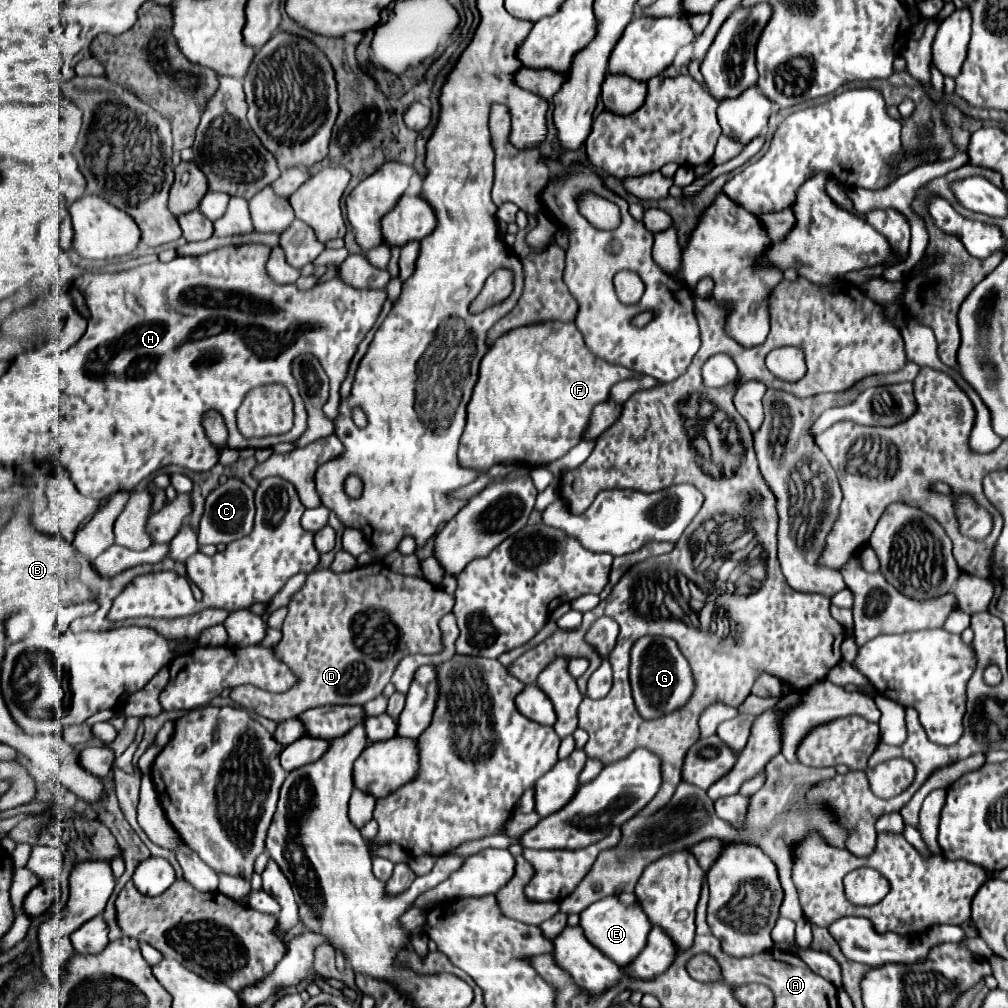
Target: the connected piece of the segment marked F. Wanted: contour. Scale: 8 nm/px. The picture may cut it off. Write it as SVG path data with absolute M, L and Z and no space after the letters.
M532 324L500 336L480 364L480 378L468 404L468 422L458 448L460 466L486 472L510 458L528 466L562 458L578 444L592 408L610 396L610 388L616 382L630 376L636 376L636 372L588 352L576 324Z

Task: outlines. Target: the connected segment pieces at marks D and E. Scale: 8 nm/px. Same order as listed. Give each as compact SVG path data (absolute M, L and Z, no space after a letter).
M384 564L356 566L350 572L334 574L330 570L314 570L306 576L304 586L290 596L288 614L282 626L282 640L276 646L276 654L296 672L300 678L294 688L284 694L270 694L252 686L232 688L230 698L258 716L264 716L274 722L284 722L296 718L302 712L326 704L366 704L382 694L384 686L390 682L398 662L408 654L438 654L442 652L442 636L438 622L444 614L452 612L454 596L436 592L436 588L416 576L404 576L390 572Z
M628 892L606 896L596 904L588 906L580 914L580 926L584 928L586 938L618 966L628 966L644 950L648 934L652 930L652 924L648 922L648 916L644 914L640 902L636 900L634 894L628 894Z

